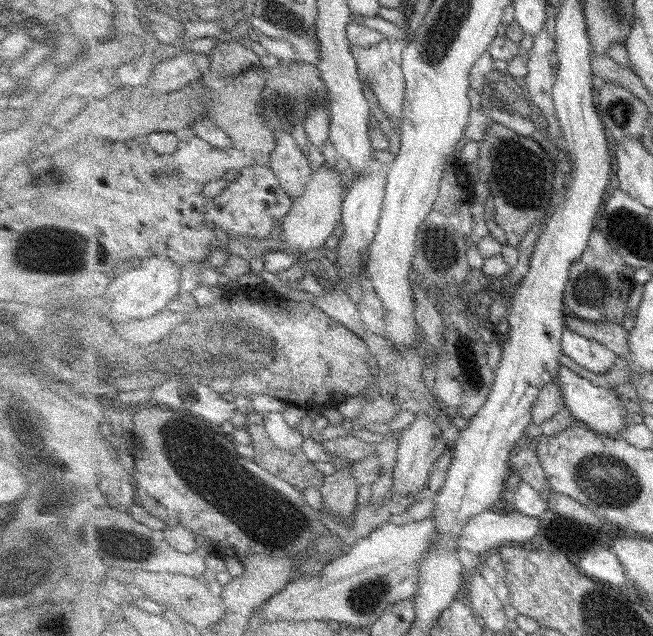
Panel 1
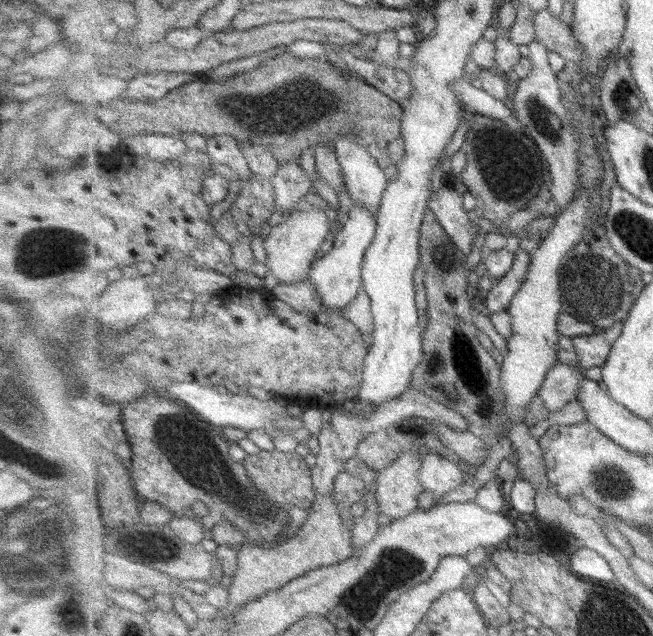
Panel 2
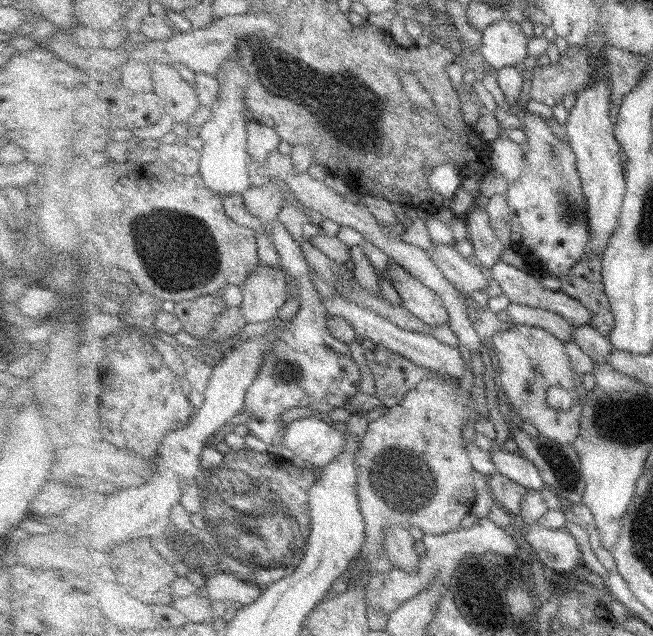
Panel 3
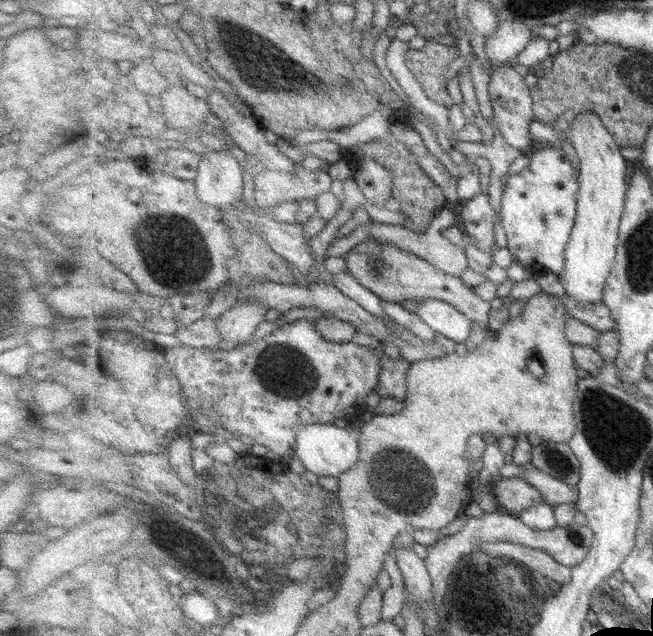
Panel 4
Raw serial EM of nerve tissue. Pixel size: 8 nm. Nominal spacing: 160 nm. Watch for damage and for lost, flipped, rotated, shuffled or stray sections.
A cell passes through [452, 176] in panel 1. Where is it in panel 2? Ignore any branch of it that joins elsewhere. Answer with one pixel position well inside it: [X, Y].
[450, 208]

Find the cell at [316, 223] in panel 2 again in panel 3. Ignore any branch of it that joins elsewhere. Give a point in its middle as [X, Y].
[266, 290]

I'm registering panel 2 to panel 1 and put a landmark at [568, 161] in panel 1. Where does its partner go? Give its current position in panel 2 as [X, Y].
[568, 161]

